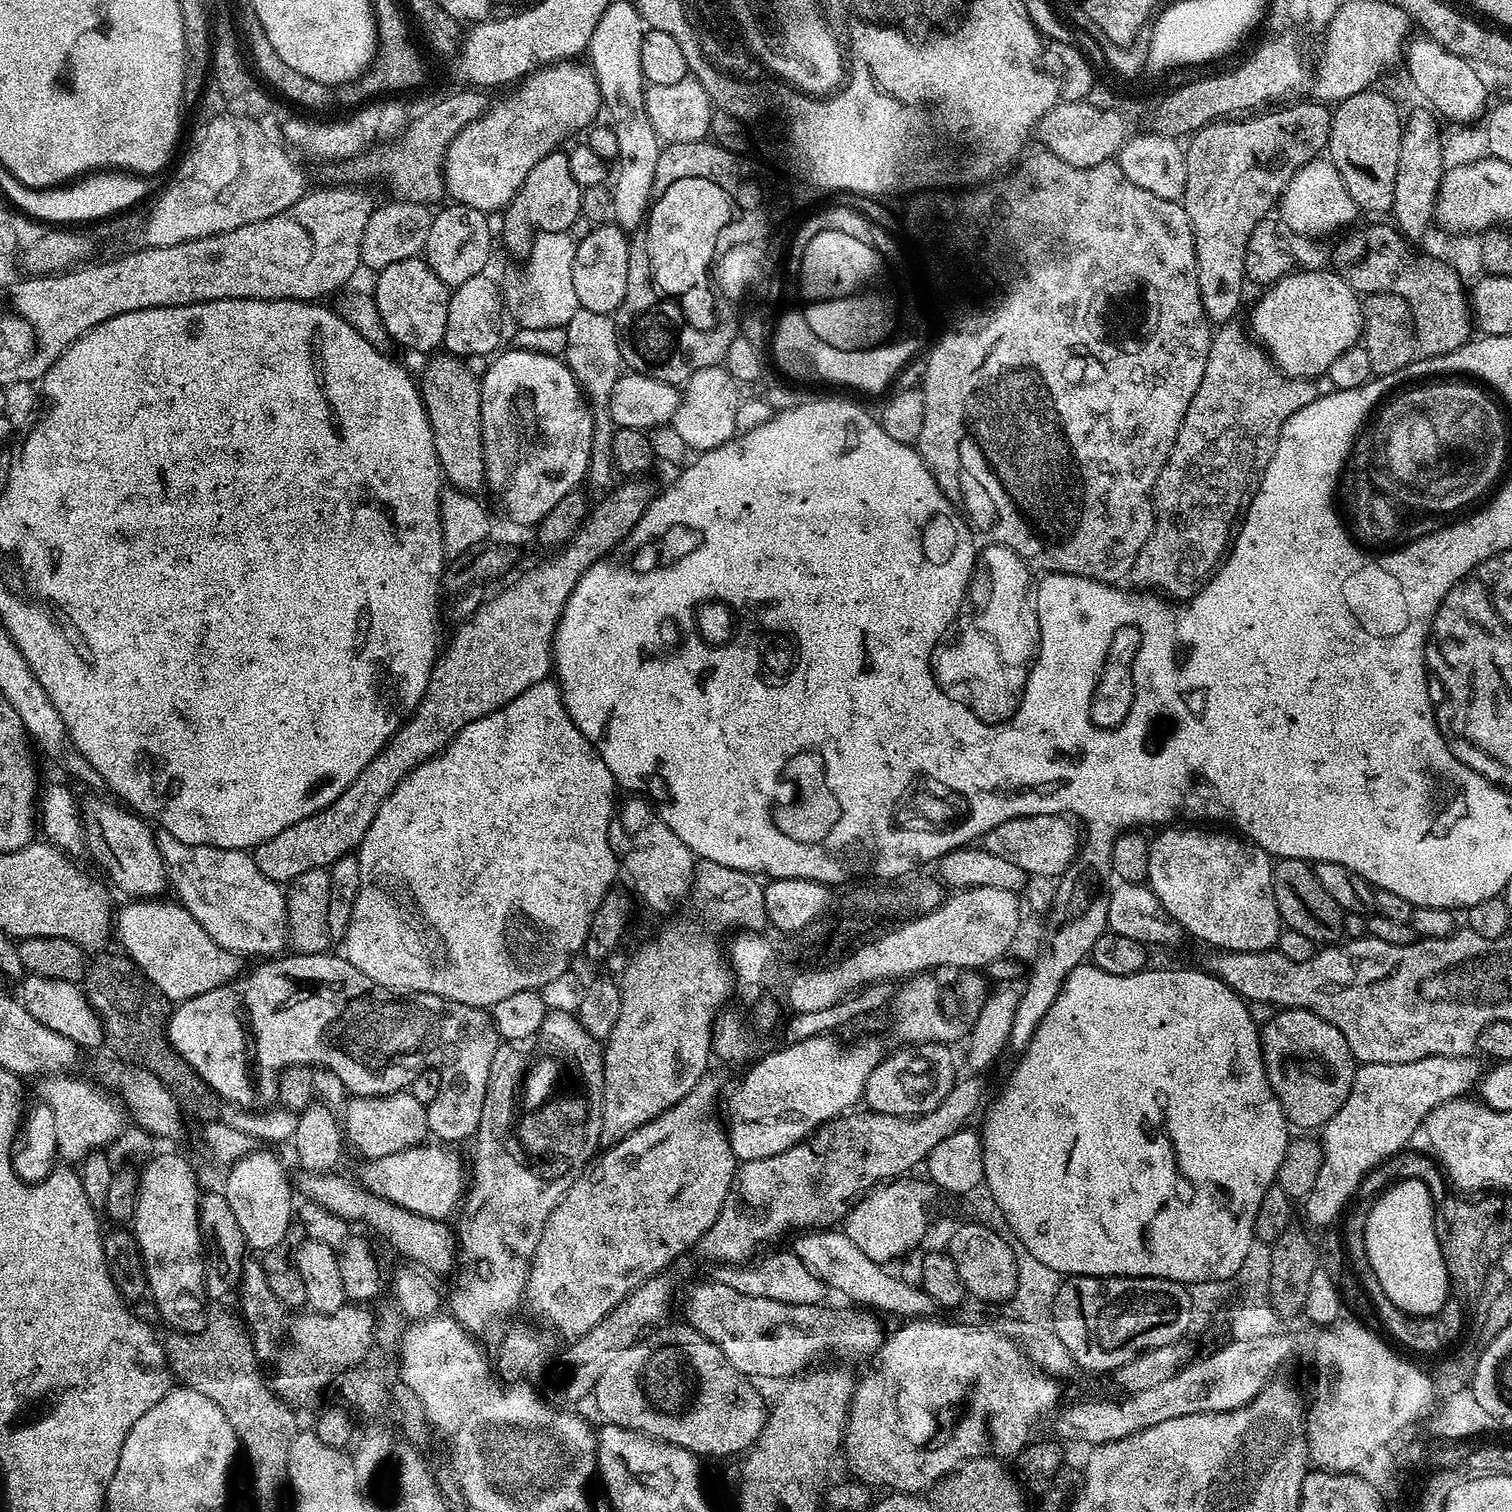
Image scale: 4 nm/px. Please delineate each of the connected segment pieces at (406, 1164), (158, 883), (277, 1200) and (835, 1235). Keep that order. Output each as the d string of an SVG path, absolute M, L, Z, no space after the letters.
M421 1144L396 1151L388 1156L367 1159L354 1173L357 1183L368 1192L384 1200L392 1201L412 1213L432 1217L435 1220L447 1219L448 1214L461 1203L468 1186L468 1170L464 1161L445 1145Z
M92 794L82 804L82 831L90 848L92 844L97 858L108 867L109 878L116 883L117 890L125 892L128 898L163 897L164 888L169 887L169 879L165 873L163 854L155 844L149 821L127 807L111 799L103 800L102 797L100 794Z
M257 1150L248 1156L243 1156L235 1164L227 1169L228 1177L224 1180L222 1191L226 1202L230 1202L230 1211L234 1213L234 1219L242 1229L245 1245L249 1249L257 1248L260 1254L270 1251L271 1248L281 1247L288 1236L288 1227L294 1224L294 1202L292 1206L292 1192L294 1196L294 1184L284 1173L284 1164L272 1152Z
M836 1228L808 1230L801 1233L792 1251L825 1287L840 1292L858 1303L855 1305L900 1316L899 1319L923 1319L931 1317L937 1311L937 1305L919 1285L904 1281L888 1272L888 1268L872 1260L858 1244L852 1242L843 1230Z

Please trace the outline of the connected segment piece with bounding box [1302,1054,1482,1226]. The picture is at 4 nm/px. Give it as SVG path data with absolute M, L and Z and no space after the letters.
M1475 1055L1466 1056L1427 1056L1418 1058L1418 1062L1374 1062L1360 1064L1354 1074L1354 1082L1346 1102L1333 1114L1318 1136L1320 1146L1320 1169L1314 1182L1314 1190L1302 1201L1304 1216L1312 1224L1332 1226L1341 1219L1342 1213L1349 1207L1350 1201L1359 1193L1364 1177L1411 1145L1412 1136L1421 1131L1422 1125L1430 1113L1443 1100L1460 1098L1468 1087L1481 1079L1482 1067Z

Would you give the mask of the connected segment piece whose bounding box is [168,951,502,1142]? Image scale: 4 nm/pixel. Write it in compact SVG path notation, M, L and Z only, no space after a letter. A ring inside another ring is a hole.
M331 951L286 955L265 959L257 963L260 964L257 968L249 967L230 983L179 1001L171 1009L168 1040L172 1049L200 1075L206 1086L220 1095L221 1101L252 1113L271 1109L280 1095L281 1072L297 1066L329 1068L349 1088L353 1097L392 1095L411 1089L412 1080L421 1070L432 1068L440 1072L442 1090L434 1102L427 1104L429 1133L433 1137L436 1135L435 1139L440 1142L467 1141L475 1137L482 1102L487 1094L490 1064L502 1043L492 1017L485 1009L466 1006L429 992L397 994L393 989L366 978L366 974L343 955L332 956ZM428 1016L450 1016L448 1026L452 1032L448 1032L446 1024L440 1024L438 1020L429 1021ZM460 1044L464 1047L461 1056L457 1053Z

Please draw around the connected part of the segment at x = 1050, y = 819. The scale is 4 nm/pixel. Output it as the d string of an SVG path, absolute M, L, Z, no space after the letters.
M1021 814L988 831L982 838L982 846L985 851L1013 862L1030 876L1056 878L1063 875L1080 848L1078 834L1070 823L1072 822L1064 816Z

